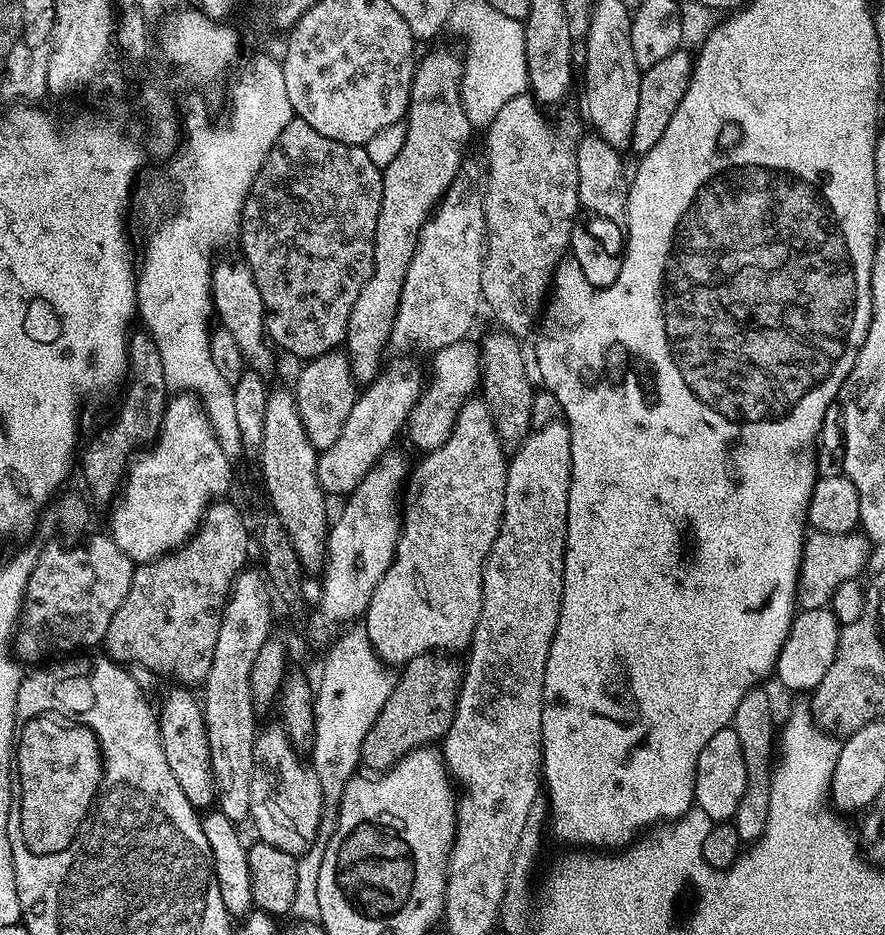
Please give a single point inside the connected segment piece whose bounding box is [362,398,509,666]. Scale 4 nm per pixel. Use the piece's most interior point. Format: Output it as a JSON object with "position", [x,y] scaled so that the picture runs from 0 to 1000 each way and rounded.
{"position":[486,640]}

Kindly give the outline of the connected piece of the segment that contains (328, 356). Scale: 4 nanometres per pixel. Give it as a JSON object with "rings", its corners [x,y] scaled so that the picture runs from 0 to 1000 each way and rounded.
{"rings":[[[376,374],[356,381],[340,394],[344,395],[336,400],[334,415],[332,414],[337,443],[341,447],[348,472],[357,478],[358,484],[364,484],[373,481],[377,473],[382,473],[386,456],[391,456],[391,447],[395,447],[395,439],[400,439],[405,412],[398,403],[393,378],[389,374]]]}

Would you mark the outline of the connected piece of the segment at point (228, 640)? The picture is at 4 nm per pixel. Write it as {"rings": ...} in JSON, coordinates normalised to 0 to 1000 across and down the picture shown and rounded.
{"rings":[[[297,611],[270,612],[246,670],[242,708],[237,708],[237,721],[228,733],[233,789],[237,798],[240,830],[244,834],[244,860],[246,867],[263,879],[281,876],[282,828],[287,824],[285,795],[292,782],[292,761],[285,748],[285,718],[287,704],[292,704],[292,695],[296,695],[296,687],[301,687],[308,675],[307,642],[310,644],[310,637]]]}

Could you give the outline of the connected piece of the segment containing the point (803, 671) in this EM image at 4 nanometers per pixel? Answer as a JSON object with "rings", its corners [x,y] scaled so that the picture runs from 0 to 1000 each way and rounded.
{"rings":[[[939,649],[901,653],[899,660],[895,662],[893,678],[888,678],[888,687],[877,705],[875,723],[881,726],[882,734],[910,742],[923,736],[929,725],[933,725],[938,708],[942,708],[942,699],[947,699],[950,671]]]}

